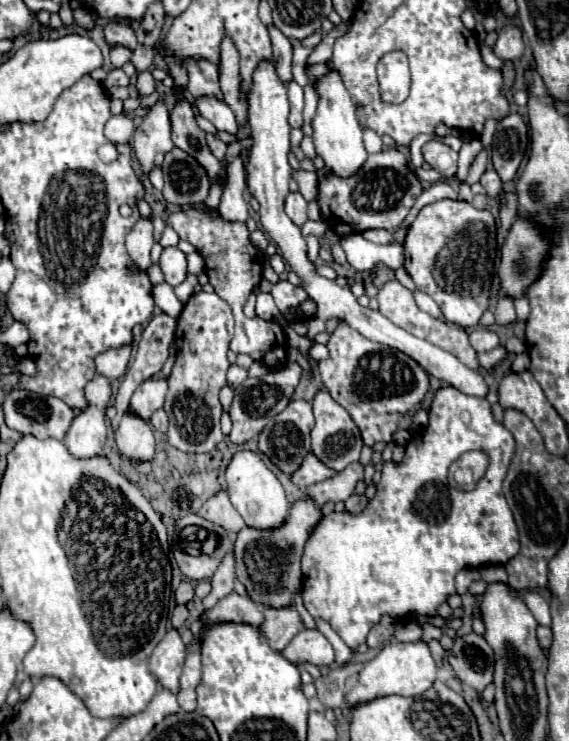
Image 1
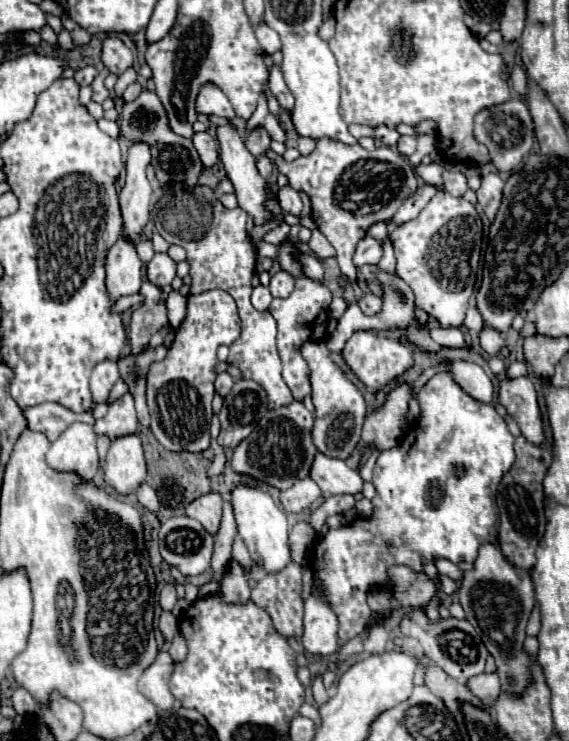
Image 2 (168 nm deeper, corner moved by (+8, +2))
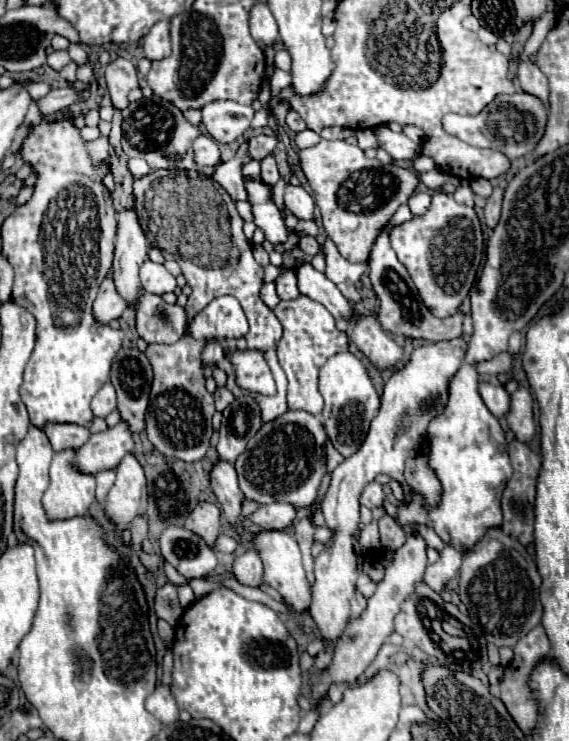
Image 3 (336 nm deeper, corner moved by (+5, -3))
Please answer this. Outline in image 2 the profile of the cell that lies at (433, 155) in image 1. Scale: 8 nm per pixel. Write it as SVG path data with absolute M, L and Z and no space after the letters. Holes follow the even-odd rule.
M402 135L402 137L398 139L398 143L396 143L396 149L398 149L402 155L410 157L410 155L412 155L412 151L416 149L416 137L410 137L410 135Z

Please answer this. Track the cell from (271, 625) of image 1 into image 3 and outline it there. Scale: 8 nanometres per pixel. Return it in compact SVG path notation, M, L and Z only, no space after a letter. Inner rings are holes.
M309 514L303 516L301 520L297 520L295 524L295 540L301 548L303 554L303 562L305 562L305 572L307 572L307 580L309 584L313 584L313 556L311 556L311 544L313 544L313 532L315 526L309 522Z

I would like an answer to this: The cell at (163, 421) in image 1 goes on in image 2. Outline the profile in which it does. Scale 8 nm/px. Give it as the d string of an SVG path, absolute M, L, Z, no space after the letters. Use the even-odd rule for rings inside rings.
M160 345L156 349L148 349L148 351L140 351L138 355L126 355L118 359L118 371L122 381L128 385L130 395L136 401L136 415L138 415L138 423L148 427L148 407L146 407L146 373L150 363L160 361L166 355L166 347Z

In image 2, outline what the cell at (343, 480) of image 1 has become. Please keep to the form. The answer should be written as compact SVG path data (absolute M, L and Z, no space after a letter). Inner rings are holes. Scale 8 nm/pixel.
M302 479L300 483L280 493L280 505L286 513L300 513L310 507L318 497L322 497L320 487L316 487L312 479Z

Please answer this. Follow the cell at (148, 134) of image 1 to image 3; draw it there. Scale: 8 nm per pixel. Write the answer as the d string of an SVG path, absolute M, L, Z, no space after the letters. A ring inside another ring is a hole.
M125 208L117 216L117 242L115 242L115 260L113 260L113 280L117 292L135 306L139 300L141 280L139 268L147 260L149 242L139 224L135 208Z

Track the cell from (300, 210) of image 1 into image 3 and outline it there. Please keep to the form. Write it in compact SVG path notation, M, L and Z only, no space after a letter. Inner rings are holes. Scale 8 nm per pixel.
M287 184L287 188L285 188L285 206L293 216L303 218L303 220L311 220L313 212L315 212L315 202L303 186Z

